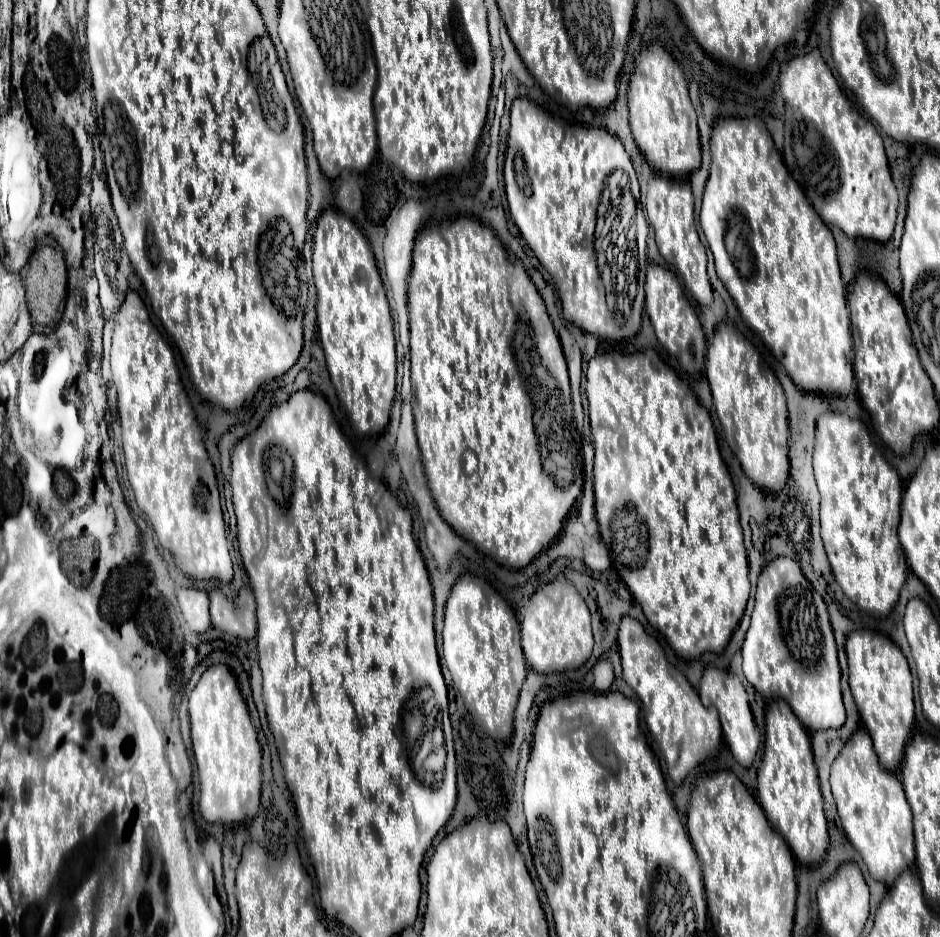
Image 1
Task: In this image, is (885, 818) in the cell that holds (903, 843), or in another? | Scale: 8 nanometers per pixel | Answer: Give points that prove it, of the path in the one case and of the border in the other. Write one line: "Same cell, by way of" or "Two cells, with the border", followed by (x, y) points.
Same cell, by way of (890, 832)

